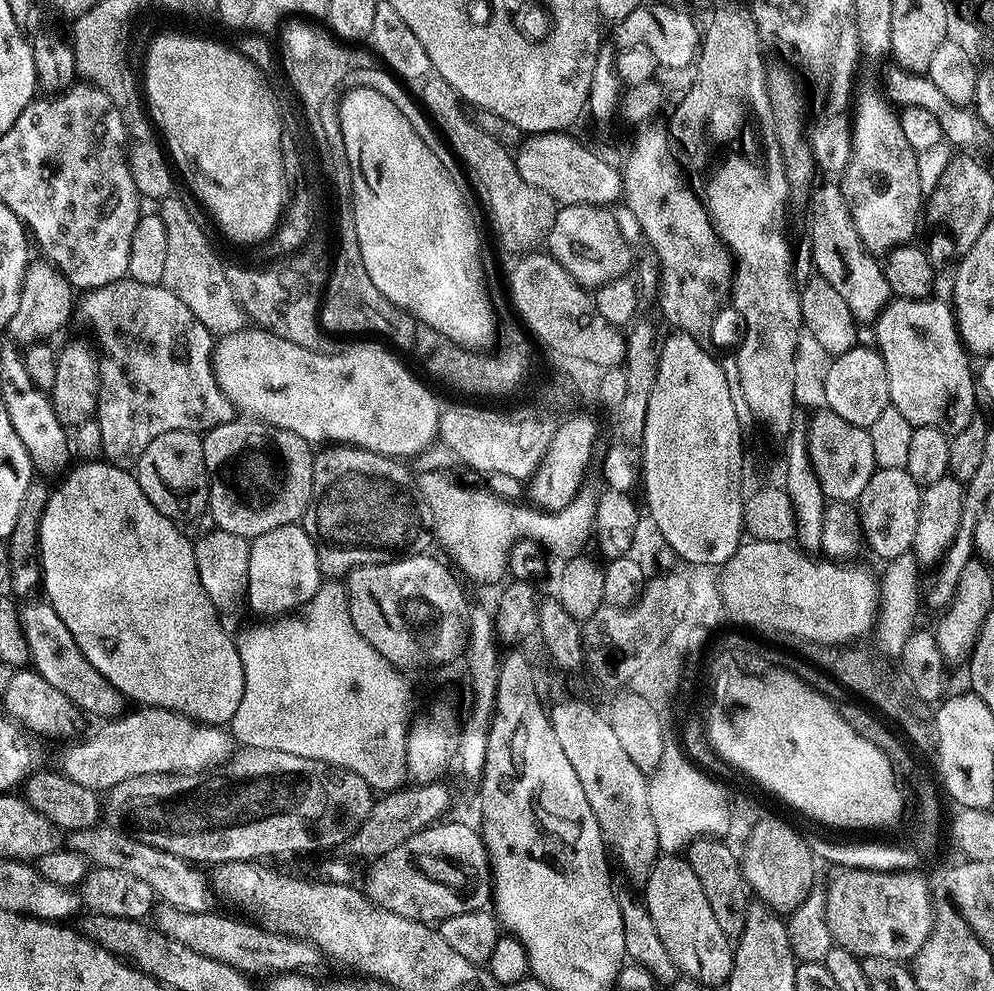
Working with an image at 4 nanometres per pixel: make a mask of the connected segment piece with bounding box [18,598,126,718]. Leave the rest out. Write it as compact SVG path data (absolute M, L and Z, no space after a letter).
M39 599L32 600L29 604L21 603L18 608L20 629L24 632L30 664L32 660L31 667L38 674L42 674L42 678L46 678L50 686L62 690L62 694L66 694L66 698L70 698L70 702L76 705L81 713L108 716L104 718L115 718L121 715L126 708L125 697L121 696L114 686L110 686L106 678L102 678L102 674L94 670L94 666L90 666L90 662L74 642L74 634L66 630L66 622L62 622L62 618L52 609L47 599Z

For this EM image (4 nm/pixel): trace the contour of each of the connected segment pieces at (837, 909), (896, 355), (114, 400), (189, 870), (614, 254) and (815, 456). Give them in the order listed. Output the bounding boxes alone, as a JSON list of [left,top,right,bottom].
[[829,870,934,963],[874,299,978,434],[84,278,230,468],[71,826,213,912],[546,204,634,290],[809,410,878,501]]

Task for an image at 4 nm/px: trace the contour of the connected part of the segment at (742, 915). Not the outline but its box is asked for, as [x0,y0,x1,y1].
[686,835,750,938]

